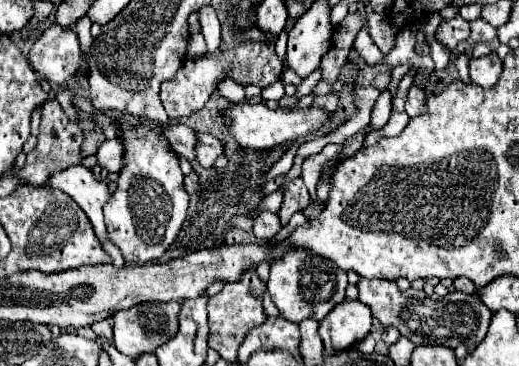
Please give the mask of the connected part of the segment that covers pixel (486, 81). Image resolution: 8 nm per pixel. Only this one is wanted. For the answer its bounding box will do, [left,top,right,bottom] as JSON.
[469,53,501,89]

